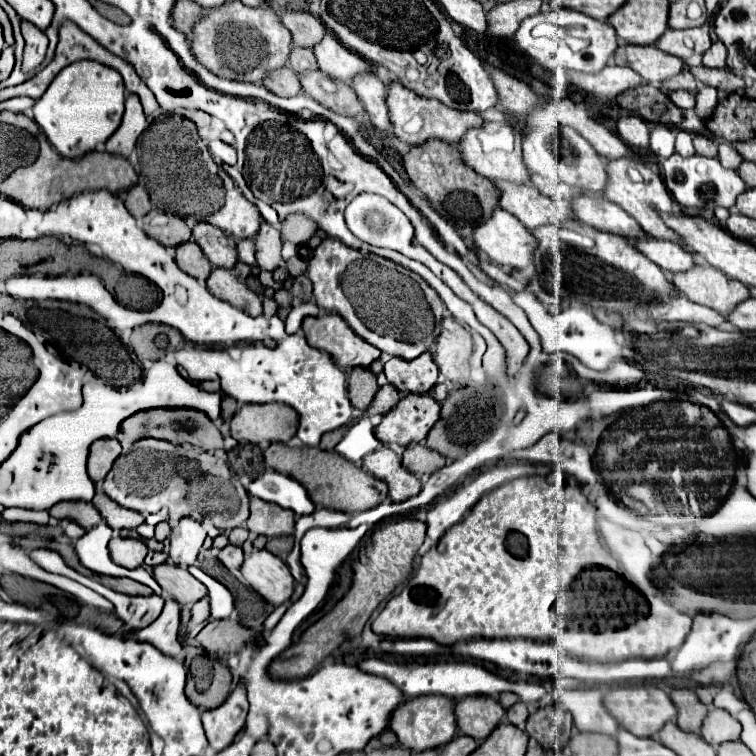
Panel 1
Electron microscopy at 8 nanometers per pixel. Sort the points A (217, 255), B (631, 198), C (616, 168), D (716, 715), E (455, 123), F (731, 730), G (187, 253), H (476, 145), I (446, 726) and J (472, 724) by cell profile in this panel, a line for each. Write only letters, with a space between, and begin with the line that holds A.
A
B C
D F
E
G
H
I
J

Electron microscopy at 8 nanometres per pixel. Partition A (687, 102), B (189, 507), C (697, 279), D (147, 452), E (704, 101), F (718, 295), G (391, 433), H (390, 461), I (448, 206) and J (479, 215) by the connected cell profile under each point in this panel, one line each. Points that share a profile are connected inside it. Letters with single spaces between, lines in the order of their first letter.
A
B D
C F
E
G
H
I J

